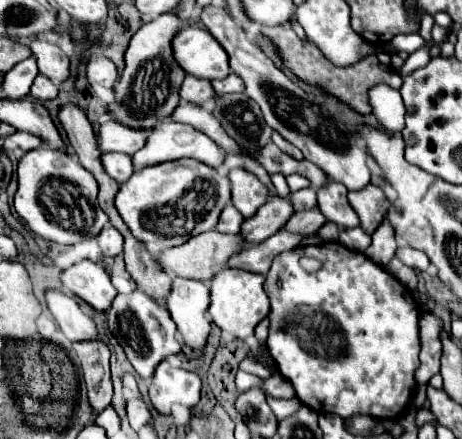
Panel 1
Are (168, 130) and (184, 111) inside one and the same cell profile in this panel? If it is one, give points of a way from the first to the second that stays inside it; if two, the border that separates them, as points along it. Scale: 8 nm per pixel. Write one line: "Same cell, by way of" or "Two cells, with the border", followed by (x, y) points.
Two cells, with the border (170, 118), (179, 123), (192, 125), (201, 133), (213, 139), (226, 153)

